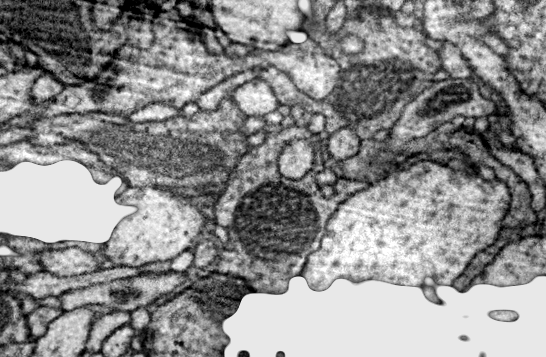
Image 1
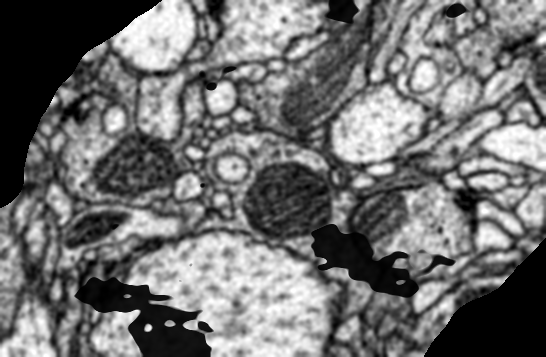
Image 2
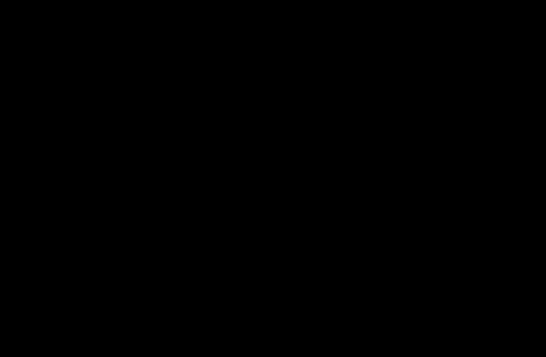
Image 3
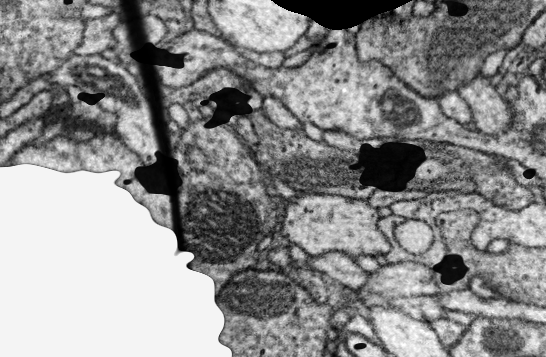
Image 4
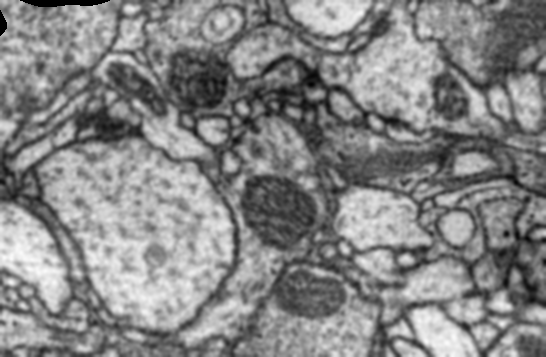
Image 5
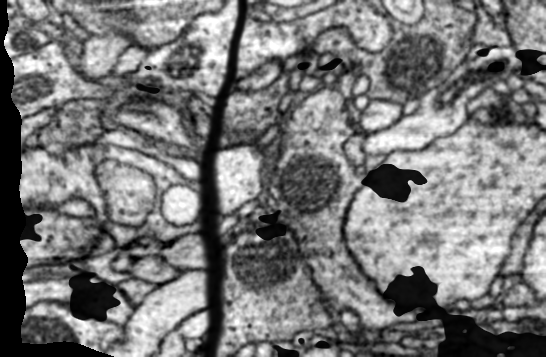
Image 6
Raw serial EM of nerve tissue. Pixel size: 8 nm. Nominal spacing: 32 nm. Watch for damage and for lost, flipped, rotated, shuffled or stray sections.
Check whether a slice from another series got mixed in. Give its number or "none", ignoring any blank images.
none

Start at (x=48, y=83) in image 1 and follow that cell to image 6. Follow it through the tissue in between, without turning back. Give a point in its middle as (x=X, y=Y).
(x=128, y=61)

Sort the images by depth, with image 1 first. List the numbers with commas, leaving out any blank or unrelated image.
1, 2, 4, 5, 6

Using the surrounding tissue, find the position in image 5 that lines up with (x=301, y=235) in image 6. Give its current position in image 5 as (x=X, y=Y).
(x=275, y=266)

